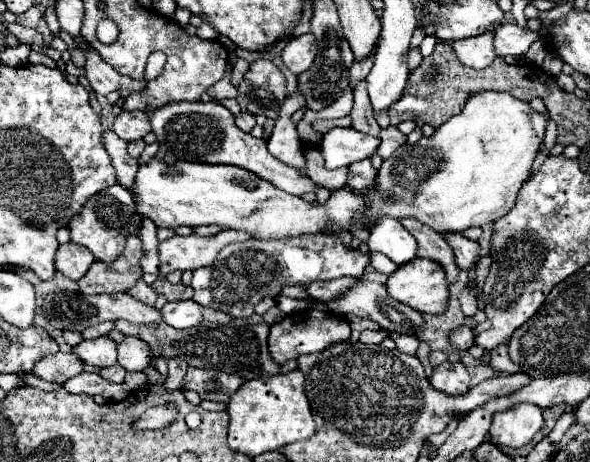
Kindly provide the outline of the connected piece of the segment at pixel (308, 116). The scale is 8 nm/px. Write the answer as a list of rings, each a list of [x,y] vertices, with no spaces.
[[[345,89],[345,93],[337,101],[333,101],[327,107],[323,107],[321,111],[315,111],[313,113],[311,109],[307,109],[307,113],[305,113],[303,119],[309,121],[309,123],[313,123],[315,119],[337,119],[337,117],[349,115],[351,109],[353,109],[353,91],[351,89]]]

